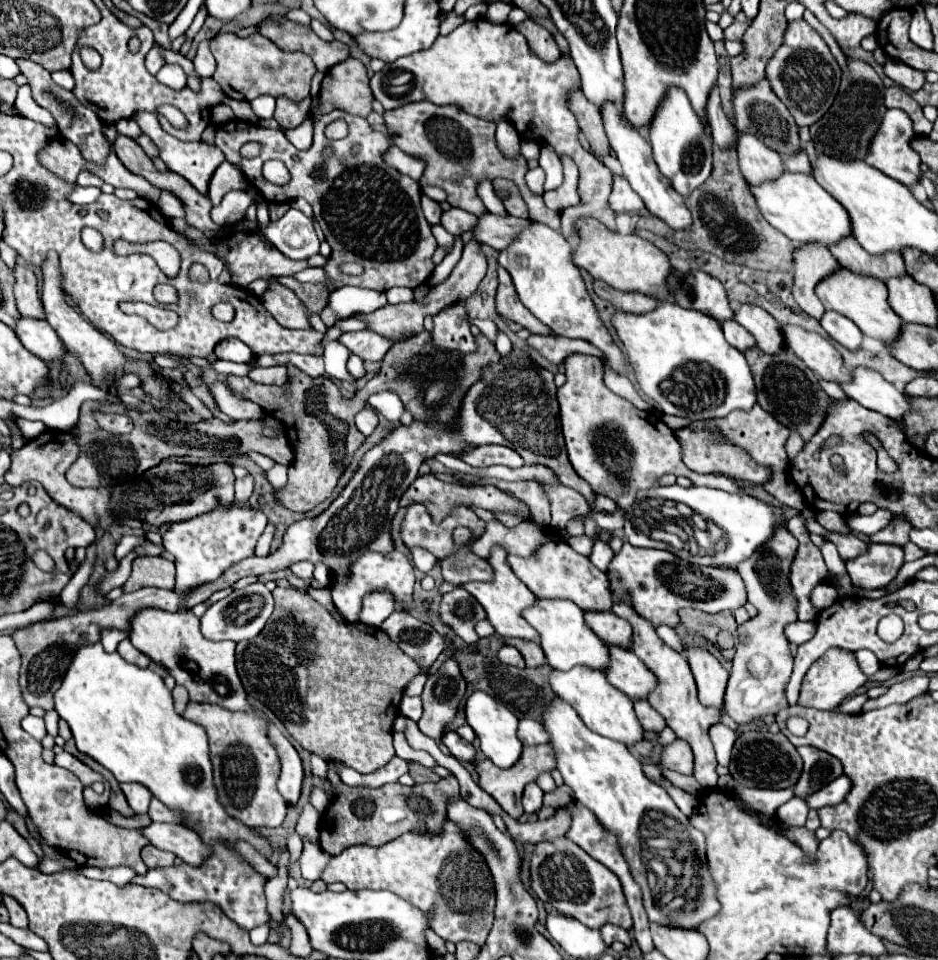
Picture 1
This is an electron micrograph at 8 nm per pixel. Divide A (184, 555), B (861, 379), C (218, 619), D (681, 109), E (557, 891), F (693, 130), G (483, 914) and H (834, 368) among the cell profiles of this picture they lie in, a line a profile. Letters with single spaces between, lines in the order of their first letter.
A
B
C
D F
E
G
H

